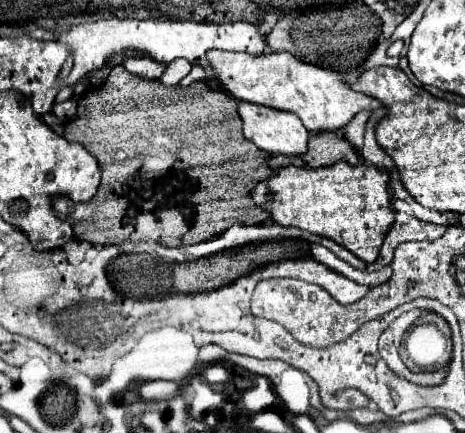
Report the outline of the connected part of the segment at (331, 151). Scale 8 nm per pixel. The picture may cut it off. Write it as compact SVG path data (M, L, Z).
M323 131L315 133L309 139L309 151L303 155L303 161L317 169L317 167L329 167L339 161L345 161L349 165L359 163L359 153L357 149L339 133L333 131Z

